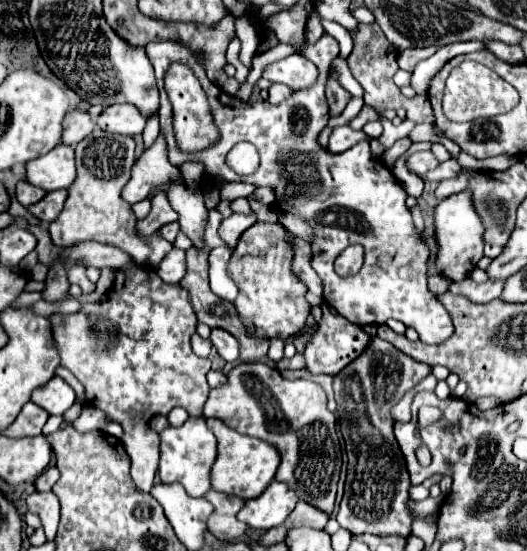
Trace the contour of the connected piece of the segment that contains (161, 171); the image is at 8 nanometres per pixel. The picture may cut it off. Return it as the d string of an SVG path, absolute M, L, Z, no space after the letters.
M158 137L156 143L134 163L132 177L122 189L122 199L128 203L138 203L162 189L168 189L170 183L186 185L180 169L168 163L166 143Z

